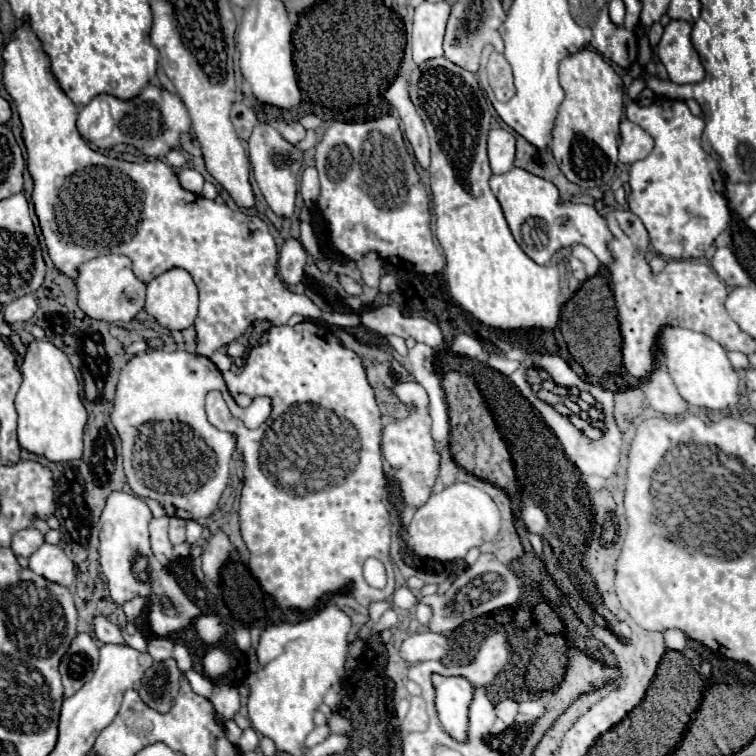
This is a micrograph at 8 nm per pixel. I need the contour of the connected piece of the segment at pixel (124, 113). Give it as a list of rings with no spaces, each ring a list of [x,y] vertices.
[[[146,85],[146,87],[144,87],[136,97],[132,97],[132,99],[116,99],[114,95],[98,95],[96,101],[108,105],[108,111],[110,111],[114,129],[110,131],[108,137],[102,137],[102,139],[94,139],[94,137],[92,137],[92,139],[90,139],[90,137],[88,137],[88,129],[86,129],[84,125],[92,125],[92,121],[96,121],[96,119],[90,119],[90,123],[80,123],[80,117],[78,117],[78,131],[82,133],[82,137],[84,137],[92,147],[96,147],[96,149],[100,149],[100,151],[102,151],[102,149],[110,149],[112,145],[124,144],[136,147],[140,153],[144,153],[144,155],[148,155],[148,157],[164,159],[170,149],[182,149],[182,143],[180,143],[180,135],[182,135],[182,133],[190,133],[192,139],[194,139],[190,115],[188,115],[188,109],[186,109],[184,101],[182,101],[176,93],[170,93],[170,91],[164,89],[164,87]]]

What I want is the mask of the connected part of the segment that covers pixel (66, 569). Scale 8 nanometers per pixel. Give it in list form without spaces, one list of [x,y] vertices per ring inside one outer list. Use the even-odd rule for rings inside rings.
[[[44,543],[36,553],[32,553],[30,569],[36,575],[42,575],[48,581],[54,581],[66,587],[72,585],[76,575],[74,563],[66,557],[66,553],[58,545],[50,545],[50,543]]]

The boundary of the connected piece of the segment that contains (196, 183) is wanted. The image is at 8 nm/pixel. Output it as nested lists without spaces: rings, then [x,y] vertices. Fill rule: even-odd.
[[[184,167],[178,171],[178,181],[184,189],[200,195],[202,193],[202,185],[204,185],[204,177],[196,171],[196,169],[190,169],[190,167]]]

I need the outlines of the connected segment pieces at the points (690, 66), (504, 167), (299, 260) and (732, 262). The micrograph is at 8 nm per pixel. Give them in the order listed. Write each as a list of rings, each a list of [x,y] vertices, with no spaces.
[[[670,21],[658,43],[658,59],[664,63],[672,83],[698,83],[704,79],[704,67],[690,43],[692,25]]]
[[[492,129],[488,135],[488,157],[492,173],[506,173],[512,169],[516,155],[516,139],[506,129]]]
[[[288,237],[282,245],[278,259],[278,273],[282,281],[286,281],[288,285],[296,285],[304,277],[304,265],[306,265],[306,251],[302,243],[294,237]]]
[[[728,247],[716,249],[716,253],[712,257],[712,269],[730,287],[740,287],[740,285],[748,285],[750,283],[748,273],[740,267],[740,263],[736,261],[734,253]]]

